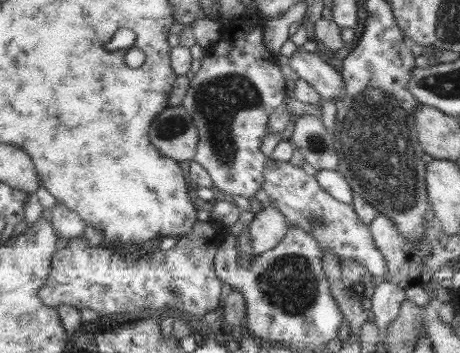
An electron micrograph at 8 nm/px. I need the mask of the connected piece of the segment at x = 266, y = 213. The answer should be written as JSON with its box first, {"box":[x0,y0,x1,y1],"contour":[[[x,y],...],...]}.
{"box":[247,207,287,257],"contour":[[[261,207],[247,228],[253,257],[274,248],[283,238],[287,227],[281,212],[273,207]]]}

